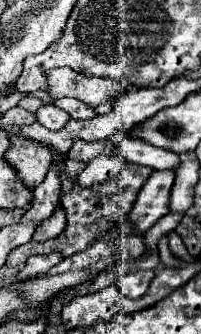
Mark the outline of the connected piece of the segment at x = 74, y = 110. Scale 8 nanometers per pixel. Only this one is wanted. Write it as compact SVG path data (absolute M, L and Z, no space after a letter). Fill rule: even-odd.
M66 97L66 99L56 99L56 101L52 101L52 105L64 109L72 119L90 119L90 117L96 115L90 105L78 101L78 99L70 99L70 97Z

